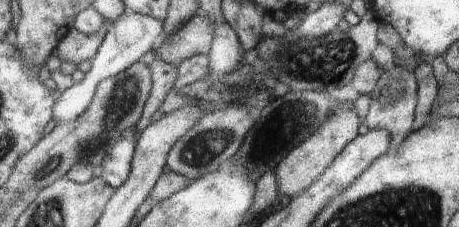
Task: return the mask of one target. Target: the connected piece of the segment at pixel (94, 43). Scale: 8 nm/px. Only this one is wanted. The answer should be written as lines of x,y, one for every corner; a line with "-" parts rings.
106,19
104,28
98,34
86,34
74,27
58,48
58,56
63,62
72,62
79,66
82,62
93,61
111,28

